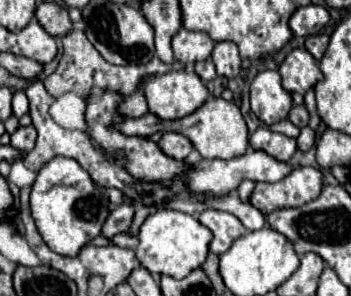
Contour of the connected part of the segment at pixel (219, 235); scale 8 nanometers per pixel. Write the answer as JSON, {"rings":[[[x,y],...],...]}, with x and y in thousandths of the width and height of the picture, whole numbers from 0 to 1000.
{"rings":[[[584,706],[573,726],[567,726],[567,747],[607,780],[607,814],[595,828],[595,841],[618,861],[641,855],[670,807],[692,801],[709,787],[709,774],[692,767],[692,753],[647,720],[647,713],[618,713],[618,706]]]}

